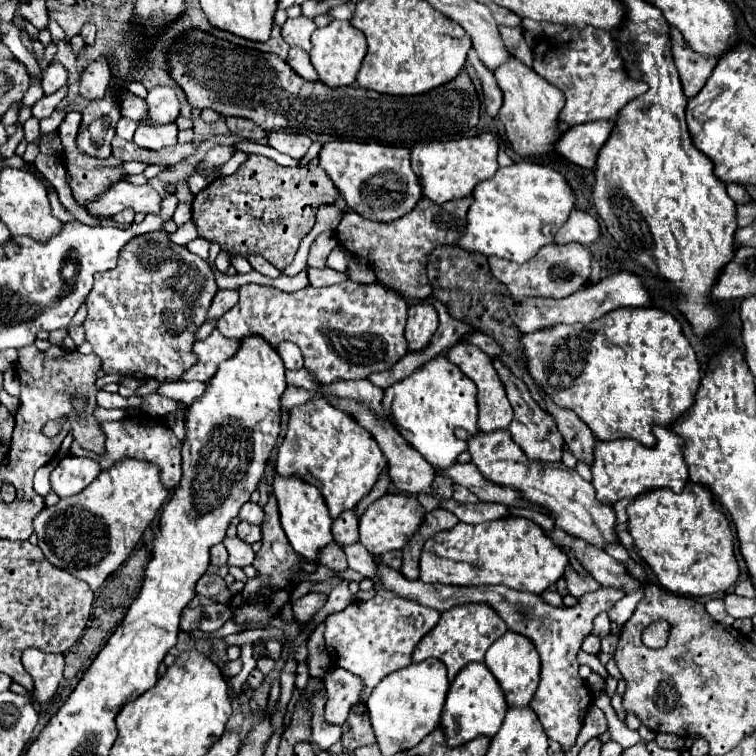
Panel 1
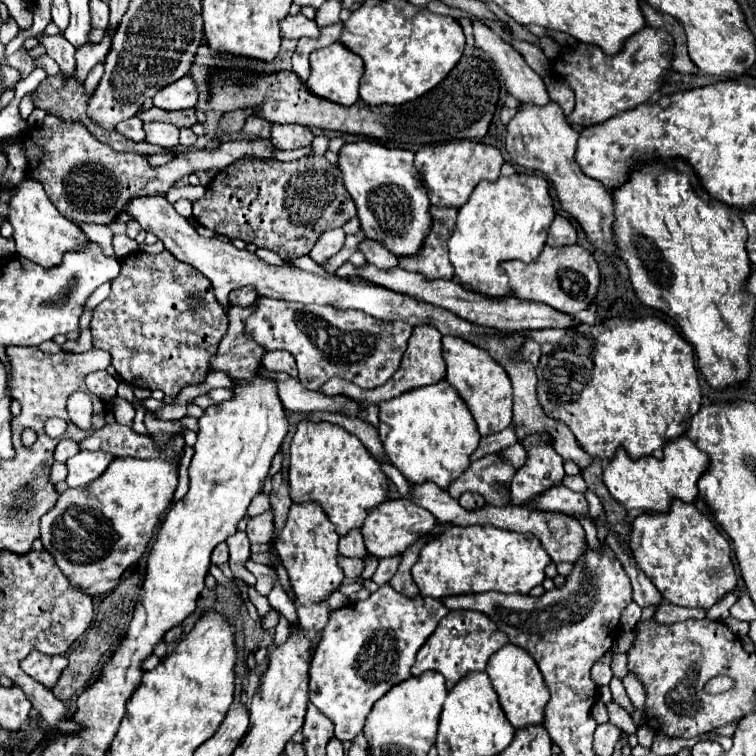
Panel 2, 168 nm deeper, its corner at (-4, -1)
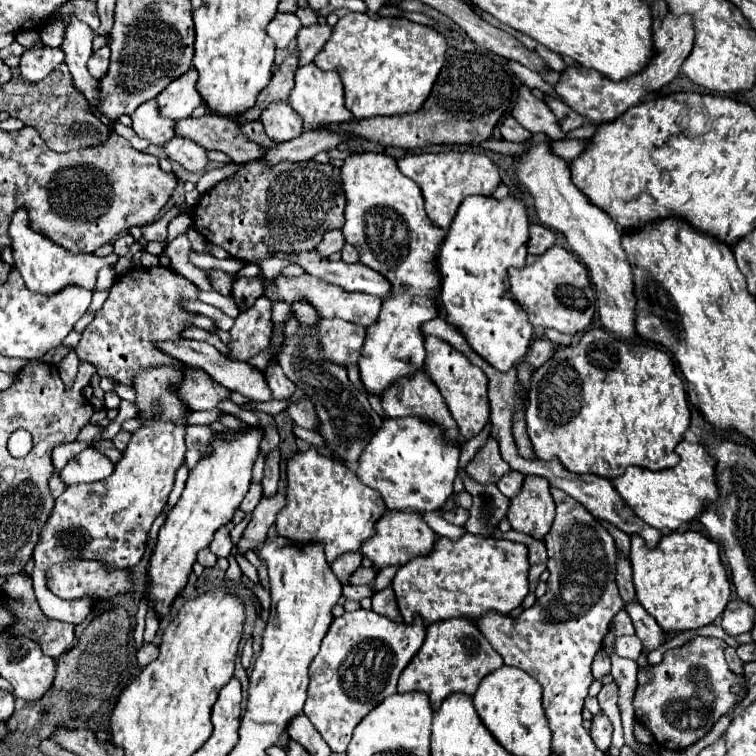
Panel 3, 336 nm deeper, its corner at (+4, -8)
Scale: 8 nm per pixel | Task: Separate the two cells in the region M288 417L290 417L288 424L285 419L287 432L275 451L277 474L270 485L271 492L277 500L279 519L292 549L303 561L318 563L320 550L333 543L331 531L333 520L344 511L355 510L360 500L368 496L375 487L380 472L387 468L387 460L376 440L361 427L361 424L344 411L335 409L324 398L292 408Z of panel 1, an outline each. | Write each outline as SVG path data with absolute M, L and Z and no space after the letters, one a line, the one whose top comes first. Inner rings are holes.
M318 398L313 402L292 408L289 410L288 417L290 417L288 424L285 419L287 432L281 445L275 451L277 474L285 478L297 476L306 484L318 487L332 520L336 520L344 511L355 510L360 500L368 496L368 493L375 487L380 472L387 468L386 457L382 454L376 440L352 416L340 409L335 409L324 398Z
M276 474L273 479L270 485L271 492L277 500L279 519L286 533L286 538L294 552L300 555L303 561L318 563L320 550L333 543L331 531L333 520L330 518L320 489L314 485L306 484L297 476L285 478L281 477L280 474Z

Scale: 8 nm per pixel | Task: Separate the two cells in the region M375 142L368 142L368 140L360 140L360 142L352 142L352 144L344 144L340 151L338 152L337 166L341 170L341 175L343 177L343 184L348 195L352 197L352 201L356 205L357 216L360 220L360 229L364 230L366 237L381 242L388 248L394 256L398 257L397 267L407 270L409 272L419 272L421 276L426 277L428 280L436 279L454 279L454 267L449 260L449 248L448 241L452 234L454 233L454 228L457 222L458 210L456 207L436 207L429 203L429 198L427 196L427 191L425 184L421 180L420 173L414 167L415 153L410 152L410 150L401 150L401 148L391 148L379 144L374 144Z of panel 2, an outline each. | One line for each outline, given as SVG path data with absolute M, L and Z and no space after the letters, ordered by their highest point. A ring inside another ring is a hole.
M368 140L344 144L338 152L337 166L341 170L343 184L356 205L360 229L366 237L381 242L394 256L417 256L421 243L432 224L429 212L429 198L420 173L414 167L415 153L401 148L391 148Z
M429 205L432 224L417 256L399 256L397 267L419 272L428 280L454 279L448 241L454 233L459 208Z

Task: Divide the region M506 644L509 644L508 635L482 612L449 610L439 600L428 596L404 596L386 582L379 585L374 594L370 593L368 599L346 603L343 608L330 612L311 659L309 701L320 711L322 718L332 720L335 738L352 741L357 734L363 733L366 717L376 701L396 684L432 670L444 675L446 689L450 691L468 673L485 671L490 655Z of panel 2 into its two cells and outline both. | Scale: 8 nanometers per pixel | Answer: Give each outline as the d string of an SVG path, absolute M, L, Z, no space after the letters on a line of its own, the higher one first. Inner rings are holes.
M389 582L379 585L374 594L368 599L332 610L328 623L321 631L321 638L314 648L314 656L309 668L309 701L312 701L322 718L334 723L335 738L340 741L352 741L357 734L363 733L366 717L376 701L390 688L396 687L403 680L412 677L411 669L416 662L417 652L423 648L428 637L436 631L436 627L449 608L439 600L428 596L404 596L395 592Z
M449 610L417 652L411 673L412 676L420 676L427 670L440 672L446 679L446 689L450 691L468 673L485 671L490 655L506 644L509 644L508 635L489 616L472 610Z

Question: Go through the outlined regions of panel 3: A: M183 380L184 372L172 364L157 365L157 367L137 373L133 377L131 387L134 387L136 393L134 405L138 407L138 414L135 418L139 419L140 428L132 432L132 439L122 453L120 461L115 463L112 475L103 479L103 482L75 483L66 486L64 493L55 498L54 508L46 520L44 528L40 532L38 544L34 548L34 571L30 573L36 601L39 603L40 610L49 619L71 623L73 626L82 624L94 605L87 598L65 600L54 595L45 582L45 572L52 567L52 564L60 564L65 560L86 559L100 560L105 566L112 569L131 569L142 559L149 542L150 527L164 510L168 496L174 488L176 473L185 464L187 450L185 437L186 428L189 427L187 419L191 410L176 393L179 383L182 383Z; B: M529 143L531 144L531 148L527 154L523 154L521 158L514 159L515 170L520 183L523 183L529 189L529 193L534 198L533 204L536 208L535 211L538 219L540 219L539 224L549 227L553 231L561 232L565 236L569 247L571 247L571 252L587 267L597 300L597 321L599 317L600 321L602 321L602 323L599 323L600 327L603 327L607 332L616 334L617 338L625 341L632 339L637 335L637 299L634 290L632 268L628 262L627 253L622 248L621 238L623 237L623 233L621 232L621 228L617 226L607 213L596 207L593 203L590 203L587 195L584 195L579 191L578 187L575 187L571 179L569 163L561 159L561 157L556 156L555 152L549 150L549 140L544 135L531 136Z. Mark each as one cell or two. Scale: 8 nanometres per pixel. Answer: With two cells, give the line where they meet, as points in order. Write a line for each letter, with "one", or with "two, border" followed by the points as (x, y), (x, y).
A: one
B: one

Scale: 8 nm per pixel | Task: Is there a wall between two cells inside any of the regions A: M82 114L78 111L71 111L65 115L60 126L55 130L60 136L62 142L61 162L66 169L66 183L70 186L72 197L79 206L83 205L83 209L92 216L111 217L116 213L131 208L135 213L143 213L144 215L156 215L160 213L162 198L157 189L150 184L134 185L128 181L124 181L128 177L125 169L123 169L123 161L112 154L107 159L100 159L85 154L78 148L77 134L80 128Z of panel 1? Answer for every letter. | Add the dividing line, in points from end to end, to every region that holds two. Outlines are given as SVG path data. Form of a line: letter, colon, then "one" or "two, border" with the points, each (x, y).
A: two, border (123, 181), (119, 180), (83, 205)

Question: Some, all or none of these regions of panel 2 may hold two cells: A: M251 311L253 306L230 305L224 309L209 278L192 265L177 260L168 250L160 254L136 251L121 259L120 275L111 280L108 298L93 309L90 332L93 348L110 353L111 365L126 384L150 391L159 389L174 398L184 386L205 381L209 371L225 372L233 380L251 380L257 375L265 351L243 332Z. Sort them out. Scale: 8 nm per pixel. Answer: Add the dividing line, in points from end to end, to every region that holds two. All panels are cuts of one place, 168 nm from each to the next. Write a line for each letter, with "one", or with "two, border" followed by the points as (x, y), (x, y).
A: two, border (226, 310), (227, 327), (223, 335), (216, 342), (215, 351), (209, 357), (209, 370)

